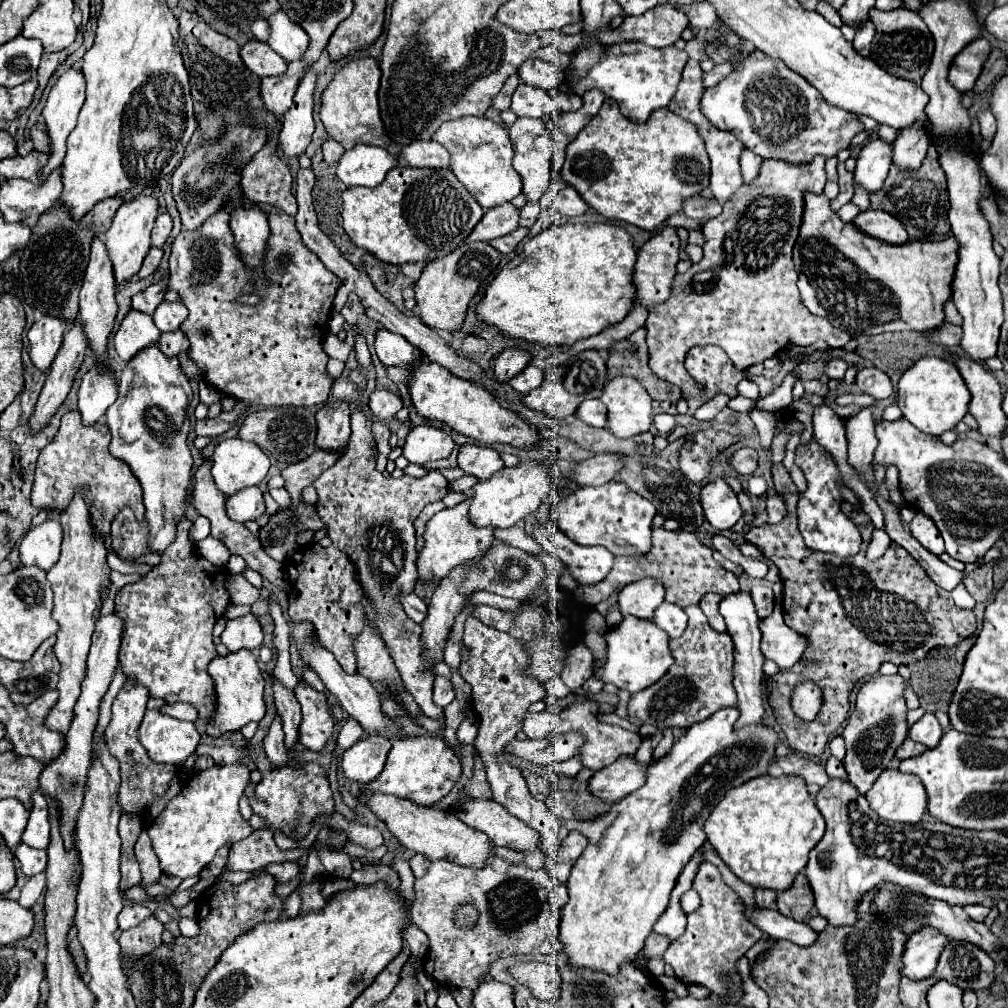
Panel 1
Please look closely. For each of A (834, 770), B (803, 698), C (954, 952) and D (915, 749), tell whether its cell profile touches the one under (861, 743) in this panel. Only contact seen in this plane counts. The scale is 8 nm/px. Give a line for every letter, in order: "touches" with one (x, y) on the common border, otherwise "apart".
A: touches (845, 770)
B: apart
C: apart
D: touches (898, 746)

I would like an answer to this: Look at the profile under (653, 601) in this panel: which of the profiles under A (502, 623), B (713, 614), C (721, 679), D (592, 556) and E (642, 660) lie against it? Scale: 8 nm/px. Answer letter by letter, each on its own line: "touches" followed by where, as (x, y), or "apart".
A: apart
B: apart
C: apart
D: apart
E: touches (638, 618)

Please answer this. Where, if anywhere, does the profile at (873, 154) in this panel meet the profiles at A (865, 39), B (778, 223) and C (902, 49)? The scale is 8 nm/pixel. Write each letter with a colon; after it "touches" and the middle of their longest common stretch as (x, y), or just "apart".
A: apart
B: apart
C: apart

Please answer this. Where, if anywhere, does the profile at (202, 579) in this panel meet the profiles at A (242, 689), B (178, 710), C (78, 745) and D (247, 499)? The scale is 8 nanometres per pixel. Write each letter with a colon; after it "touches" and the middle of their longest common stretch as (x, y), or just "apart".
A: touches (212, 685)
B: touches (189, 702)
C: touches (121, 635)
D: apart

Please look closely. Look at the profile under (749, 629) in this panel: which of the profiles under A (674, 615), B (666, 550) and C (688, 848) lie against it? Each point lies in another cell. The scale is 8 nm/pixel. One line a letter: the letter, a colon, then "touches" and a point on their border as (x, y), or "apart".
A: apart
B: touches (731, 593)
C: touches (746, 724)

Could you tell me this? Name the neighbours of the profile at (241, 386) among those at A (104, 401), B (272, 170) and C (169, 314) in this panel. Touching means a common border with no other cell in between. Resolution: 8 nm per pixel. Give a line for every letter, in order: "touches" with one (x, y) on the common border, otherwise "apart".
A: apart
B: touches (277, 207)
C: touches (187, 312)

